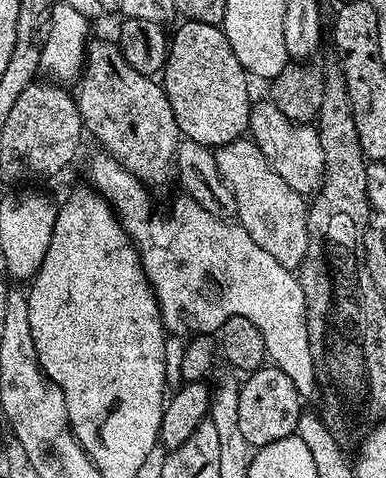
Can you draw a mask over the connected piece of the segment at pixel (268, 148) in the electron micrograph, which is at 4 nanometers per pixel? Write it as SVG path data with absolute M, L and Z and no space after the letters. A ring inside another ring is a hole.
M264 100L264 103L253 105L252 121L250 123L250 138L266 156L266 160L294 188L294 192L305 196L315 195L320 189L320 183L324 180L324 157L322 156L322 144L320 133L315 125L292 122L278 108L273 106L271 101Z

